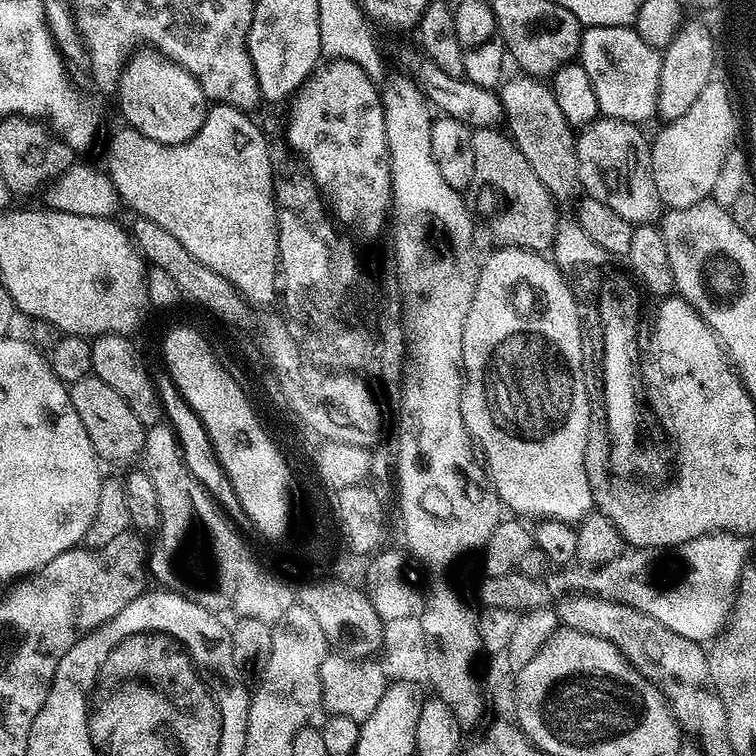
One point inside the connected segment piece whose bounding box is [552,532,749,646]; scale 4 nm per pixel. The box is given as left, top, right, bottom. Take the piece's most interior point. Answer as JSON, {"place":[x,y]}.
{"place":[700,577]}

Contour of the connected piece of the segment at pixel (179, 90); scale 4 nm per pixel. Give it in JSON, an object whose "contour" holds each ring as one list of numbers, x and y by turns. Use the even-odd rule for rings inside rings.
{"contour":[[133,58,125,65,120,76,120,112,124,115,123,123,138,130,146,138,163,144,185,144,202,126,206,118,210,101,204,95,202,86,182,66,173,60,155,58,141,66,139,59]]}

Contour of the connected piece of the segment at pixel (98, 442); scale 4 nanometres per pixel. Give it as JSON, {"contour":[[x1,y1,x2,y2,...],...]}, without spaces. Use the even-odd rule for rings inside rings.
{"contour":[[91,375,74,382,68,388,68,397,74,410,78,410,78,418,82,418,82,426,86,426,86,434,90,434,90,442,101,461,124,464,143,453,146,429,138,422,134,410,126,406,126,398,122,398,118,390,106,386,102,378]]}

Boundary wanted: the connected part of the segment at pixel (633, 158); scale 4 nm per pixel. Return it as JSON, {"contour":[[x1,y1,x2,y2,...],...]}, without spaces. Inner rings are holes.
{"contour":[[601,117,581,129,576,139,576,157,578,158,579,187,587,196,592,196,609,206,616,214,621,214,634,226,646,224,661,217,662,205,654,185,651,163,651,145,648,138,640,132,637,125,624,120]]}

